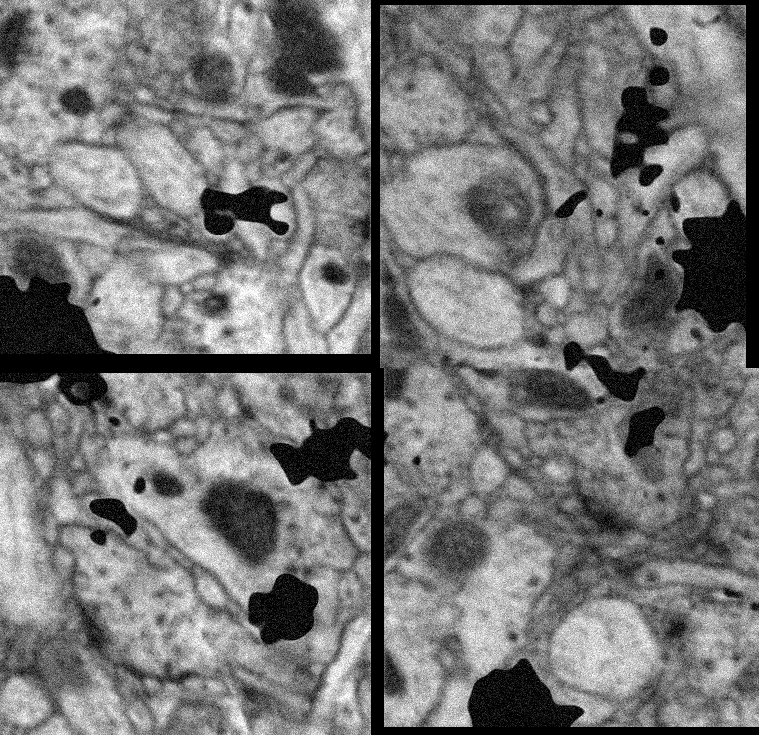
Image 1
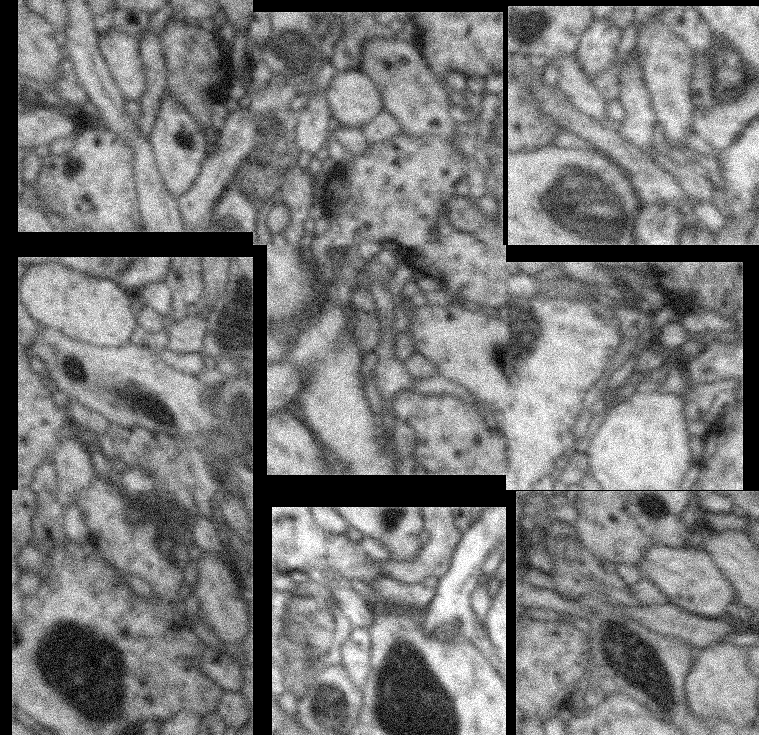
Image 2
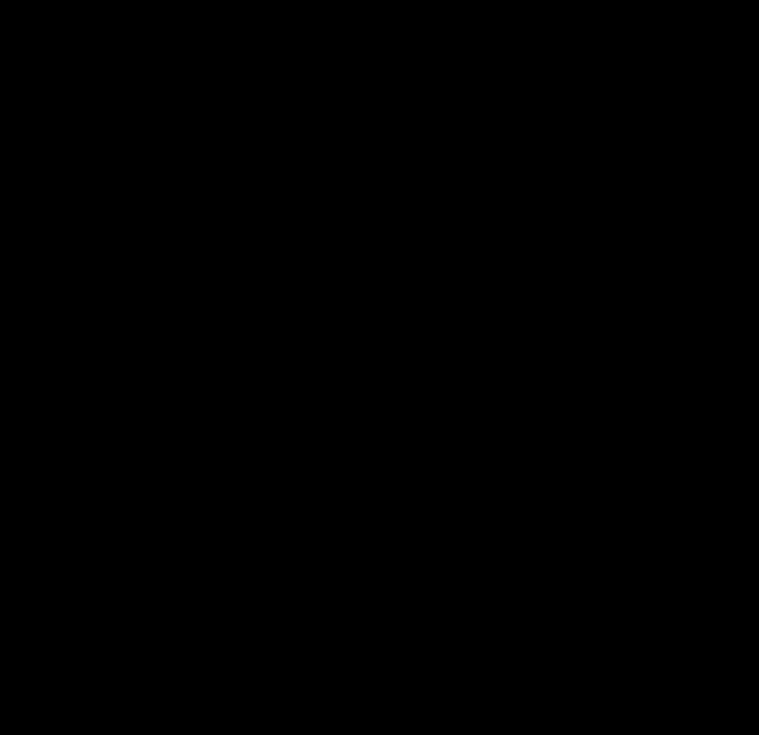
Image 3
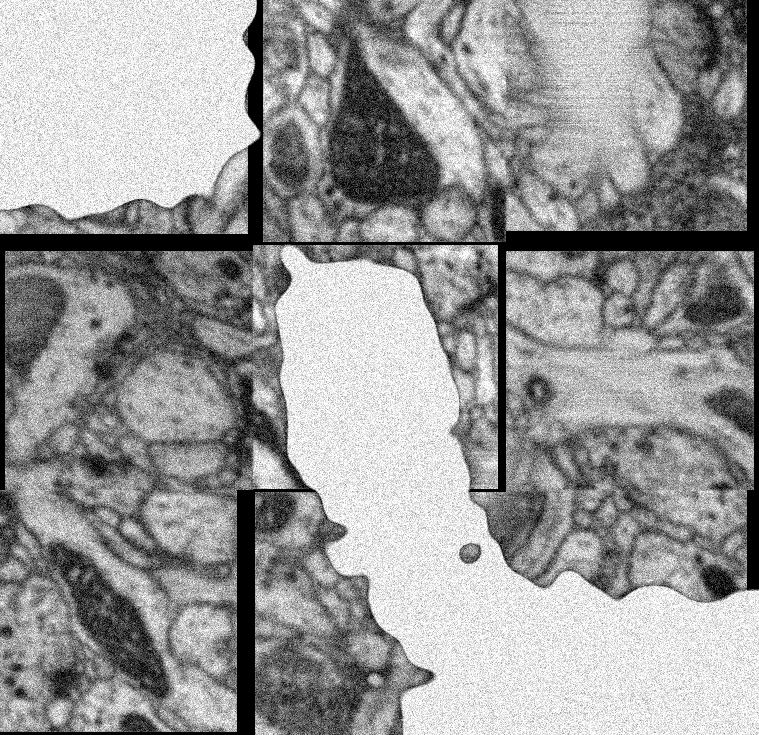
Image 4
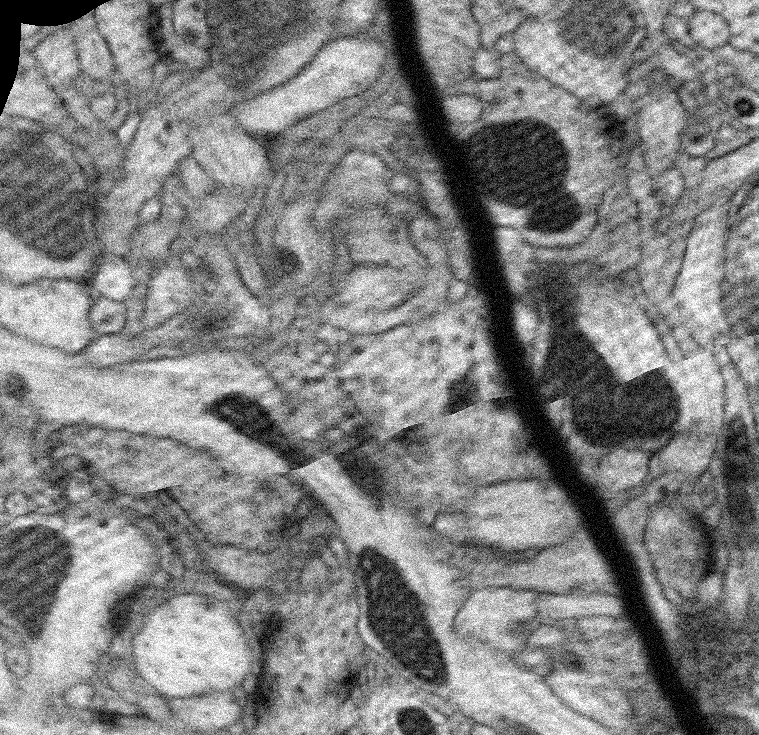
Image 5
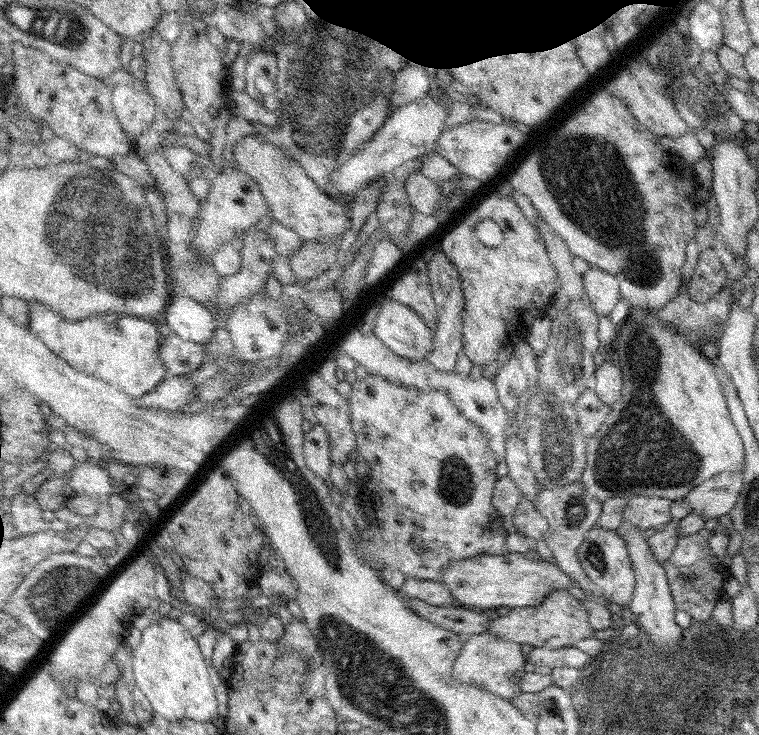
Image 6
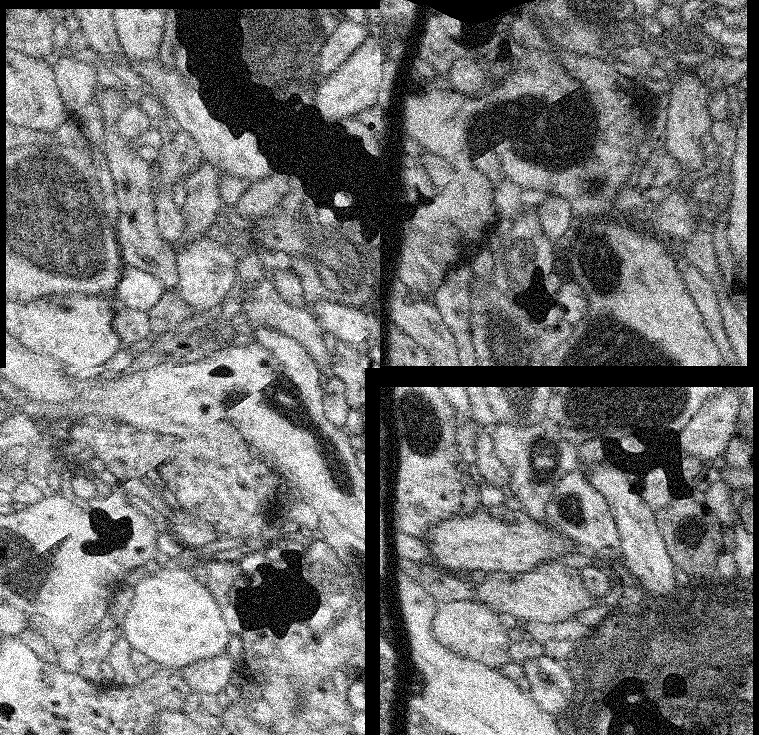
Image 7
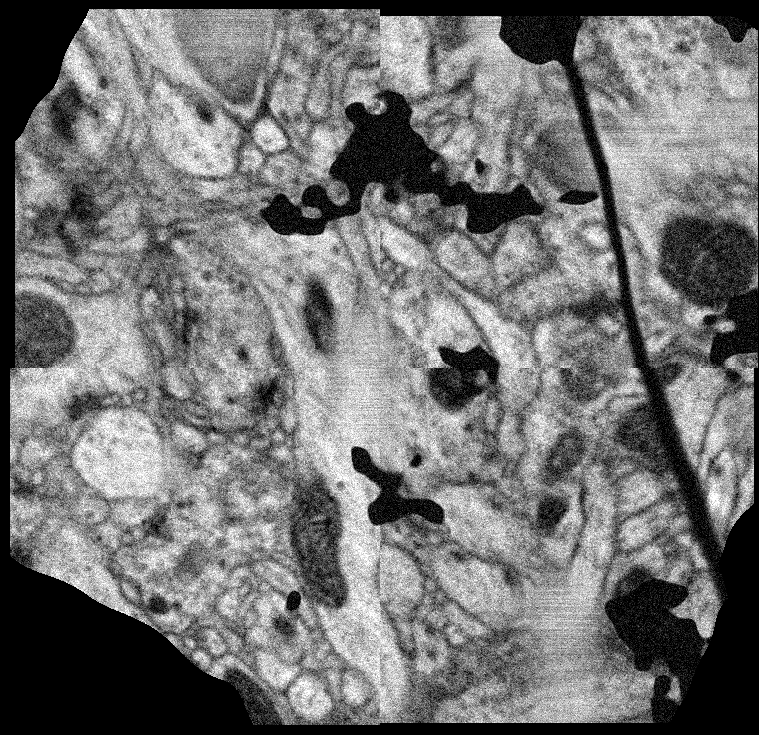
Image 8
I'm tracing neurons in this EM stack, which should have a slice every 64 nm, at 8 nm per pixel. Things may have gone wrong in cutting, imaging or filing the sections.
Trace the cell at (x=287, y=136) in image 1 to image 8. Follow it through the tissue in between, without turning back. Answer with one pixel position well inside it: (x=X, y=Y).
(x=638, y=494)

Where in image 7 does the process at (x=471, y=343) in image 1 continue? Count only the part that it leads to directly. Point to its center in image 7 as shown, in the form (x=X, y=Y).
(x=76, y=328)

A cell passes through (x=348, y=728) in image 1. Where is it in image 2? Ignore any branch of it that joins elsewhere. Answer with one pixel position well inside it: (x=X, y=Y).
(x=452, y=606)

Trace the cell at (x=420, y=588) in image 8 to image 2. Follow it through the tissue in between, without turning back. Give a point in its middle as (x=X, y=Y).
(x=722, y=685)

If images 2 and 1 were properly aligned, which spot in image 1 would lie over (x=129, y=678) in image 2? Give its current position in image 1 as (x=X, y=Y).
(x=283, y=527)

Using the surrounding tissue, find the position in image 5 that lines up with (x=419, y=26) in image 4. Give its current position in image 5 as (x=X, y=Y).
(x=635, y=284)

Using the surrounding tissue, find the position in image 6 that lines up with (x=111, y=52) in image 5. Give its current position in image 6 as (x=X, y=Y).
(x=184, y=104)

